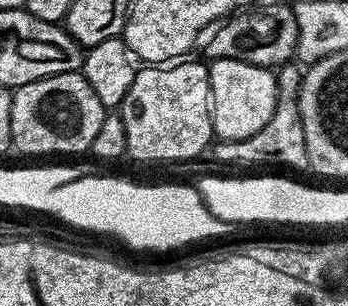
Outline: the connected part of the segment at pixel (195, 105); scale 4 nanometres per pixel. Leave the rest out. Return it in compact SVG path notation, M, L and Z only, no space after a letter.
M177 61L169 65L145 65L138 70L135 81L131 81L131 89L127 89L127 97L123 97L119 114L122 119L123 127L126 130L126 152L128 158L142 159L145 163L165 163L168 159L193 159L205 146L208 148L214 142L213 122L209 108L209 69L203 62L201 63L183 63L187 61Z

